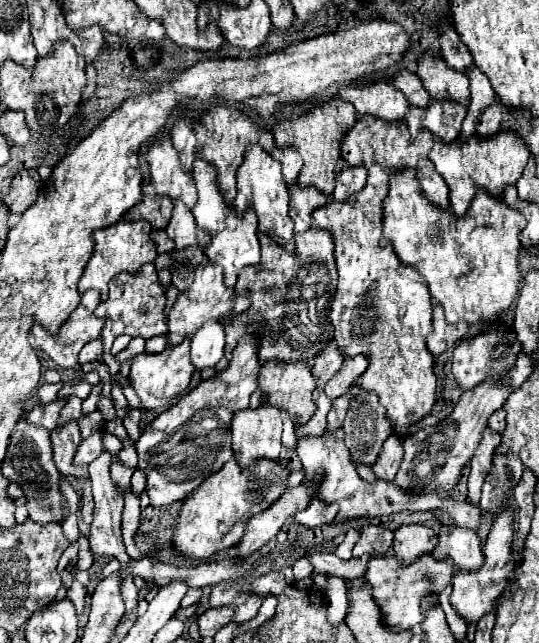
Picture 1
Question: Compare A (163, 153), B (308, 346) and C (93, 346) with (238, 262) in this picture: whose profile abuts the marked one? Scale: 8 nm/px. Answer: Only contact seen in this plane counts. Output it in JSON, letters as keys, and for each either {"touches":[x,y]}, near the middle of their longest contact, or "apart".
{"A":{"touches":[196,190]},"B":{"touches":[253,264]},"C":"apart"}

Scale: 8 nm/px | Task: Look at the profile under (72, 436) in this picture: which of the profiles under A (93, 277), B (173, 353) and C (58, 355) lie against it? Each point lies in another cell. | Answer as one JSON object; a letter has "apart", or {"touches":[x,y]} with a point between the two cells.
{"A":"apart","B":"apart","C":"apart"}

